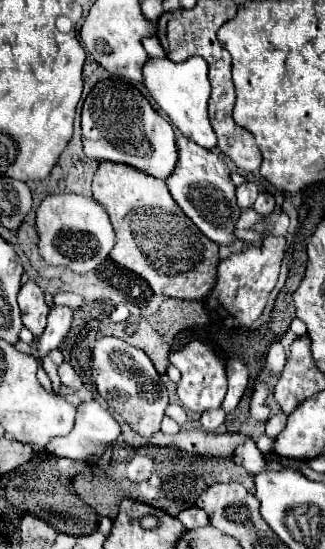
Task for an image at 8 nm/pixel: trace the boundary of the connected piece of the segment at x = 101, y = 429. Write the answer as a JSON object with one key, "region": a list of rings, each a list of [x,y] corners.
{"region":[[[90,400],[90,402],[82,402],[78,406],[76,428],[66,438],[54,438],[46,446],[46,452],[50,452],[52,456],[70,458],[74,462],[92,462],[92,458],[102,456],[110,446],[114,446],[118,436],[120,436],[120,424],[110,416],[110,412],[100,402]]]}

